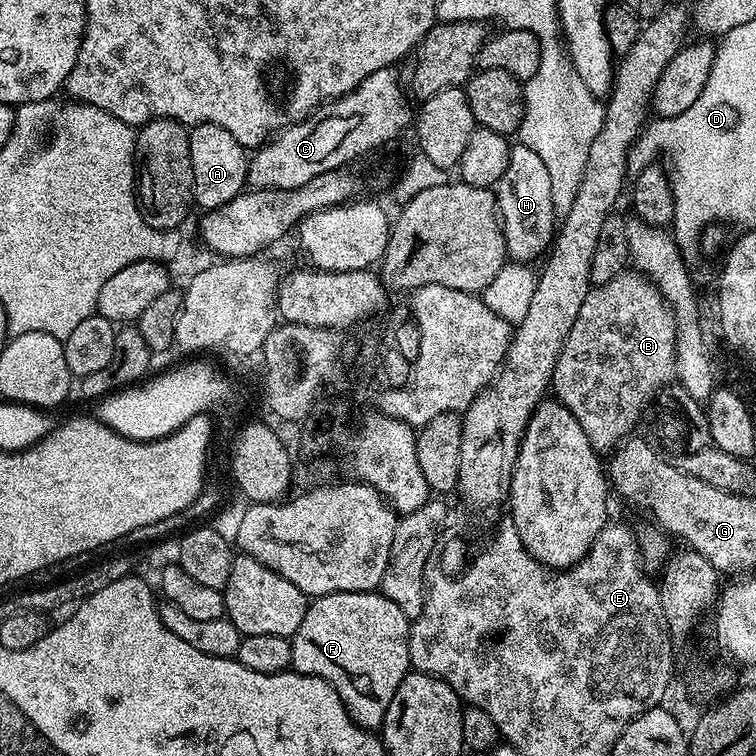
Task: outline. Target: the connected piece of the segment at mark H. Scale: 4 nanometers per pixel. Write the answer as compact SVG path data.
M513 143L506 174L502 174L502 178L494 185L494 191L507 255L516 262L527 261L528 244L532 244L533 254L543 257L554 239L554 229L558 224L558 213L552 208L552 187L550 174L546 174L546 162L542 162L542 158L538 158L530 146Z

